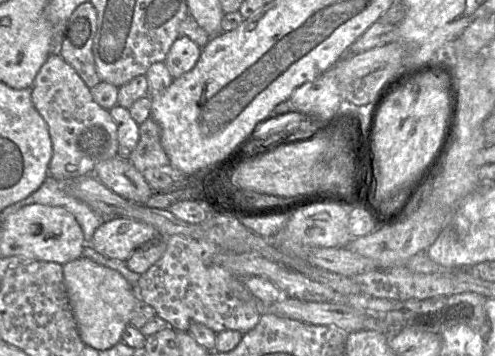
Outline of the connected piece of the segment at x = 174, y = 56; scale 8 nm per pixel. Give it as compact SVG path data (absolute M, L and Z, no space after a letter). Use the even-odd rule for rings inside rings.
M179 36L171 45L165 64L175 79L190 71L200 58L202 48L186 36Z

